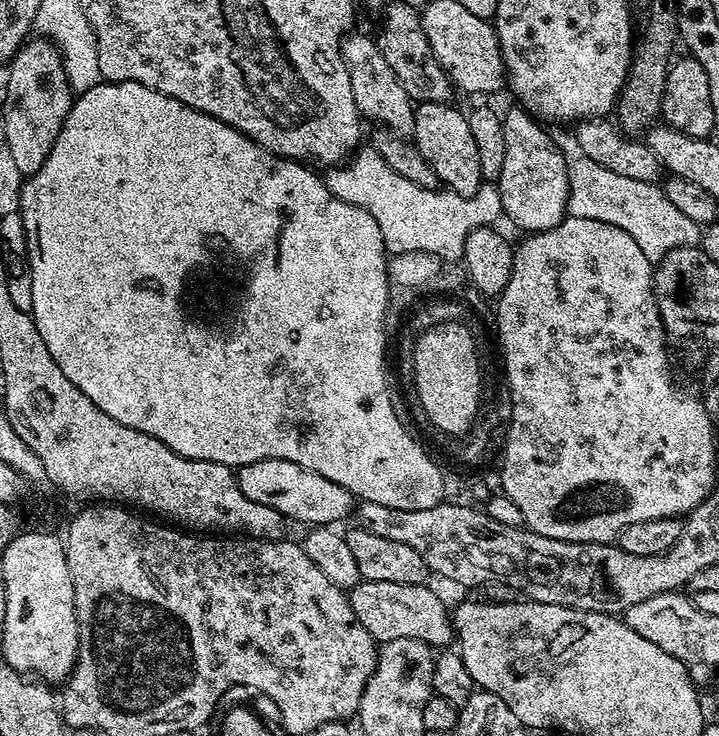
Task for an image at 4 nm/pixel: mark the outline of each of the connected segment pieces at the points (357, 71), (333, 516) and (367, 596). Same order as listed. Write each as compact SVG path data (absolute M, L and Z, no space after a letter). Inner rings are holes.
M349 34L340 44L340 57L344 59L346 70L350 74L350 90L354 90L354 102L365 117L377 120L377 125L389 128L397 136L411 137L414 130L414 102L406 90L402 90L394 70L390 70L386 58L382 58L382 50L370 35L356 36Z
M266 458L239 465L236 481L250 502L262 502L262 506L278 510L285 521L297 520L303 526L336 526L339 520L347 516L349 519L354 512L354 497L347 488L338 486L338 482L330 482L330 478L322 478L322 474L314 474L314 470L306 470L282 458Z
M361 579L359 584L347 589L350 610L354 610L354 618L366 626L366 630L381 645L394 639L416 639L427 644L432 650L444 650L454 640L454 620L450 608L444 605L444 600L428 584L407 584L406 582L374 582Z

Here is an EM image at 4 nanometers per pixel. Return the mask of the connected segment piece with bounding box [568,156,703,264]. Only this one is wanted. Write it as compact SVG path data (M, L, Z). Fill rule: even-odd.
M581 156L576 160L569 165L569 215L618 226L630 234L630 238L641 247L642 254L653 264L659 263L670 250L694 248L701 243L701 225L690 220L674 202L670 202L657 183L650 184L623 177L622 174L615 174L598 162Z

